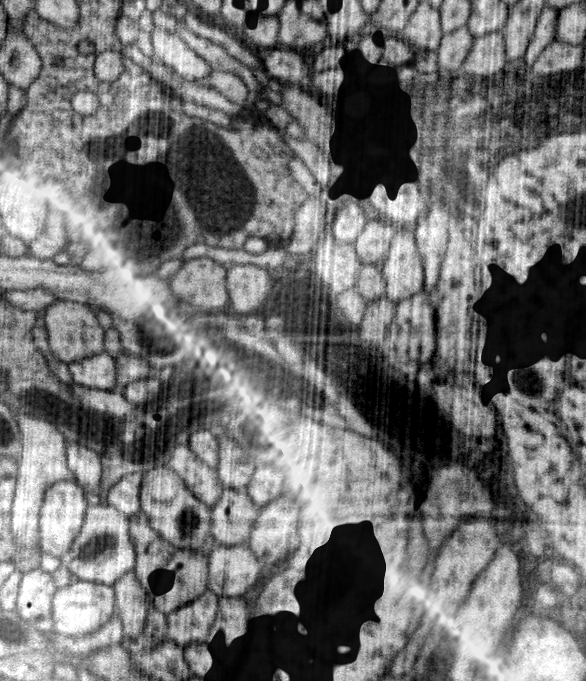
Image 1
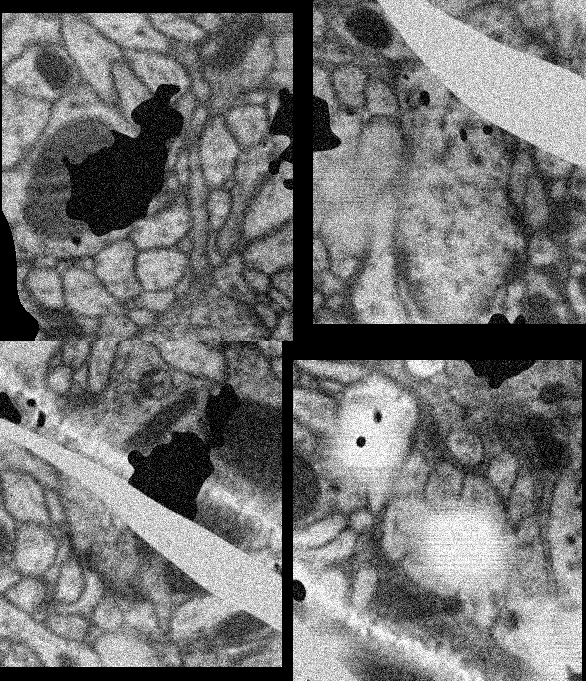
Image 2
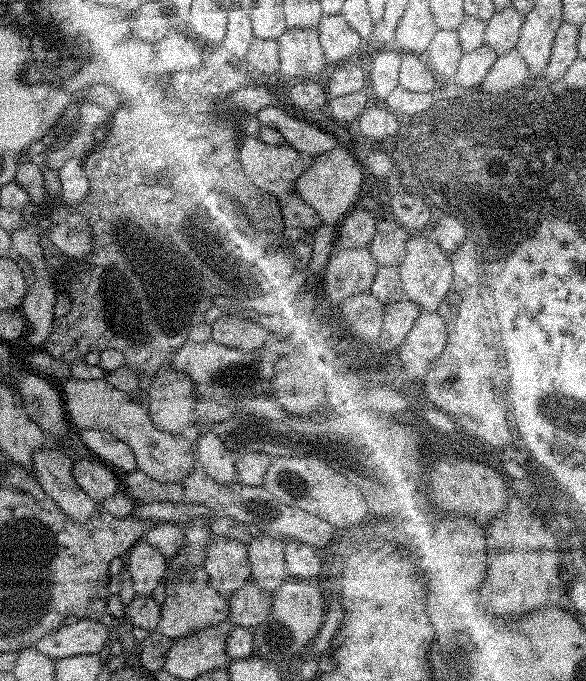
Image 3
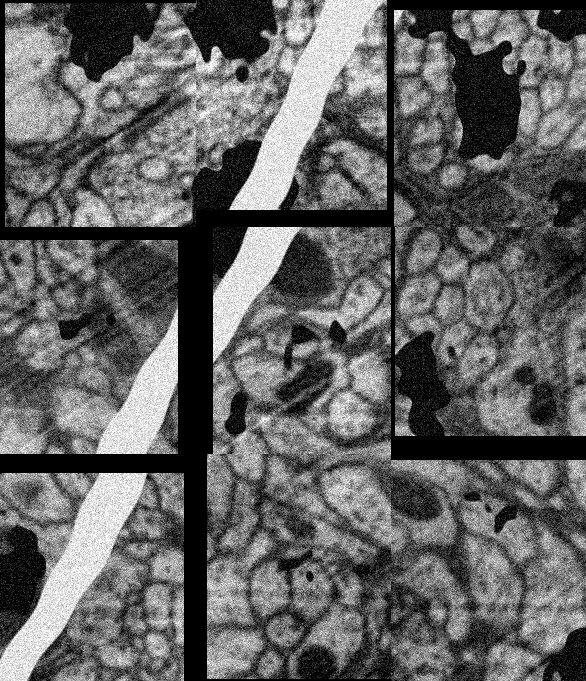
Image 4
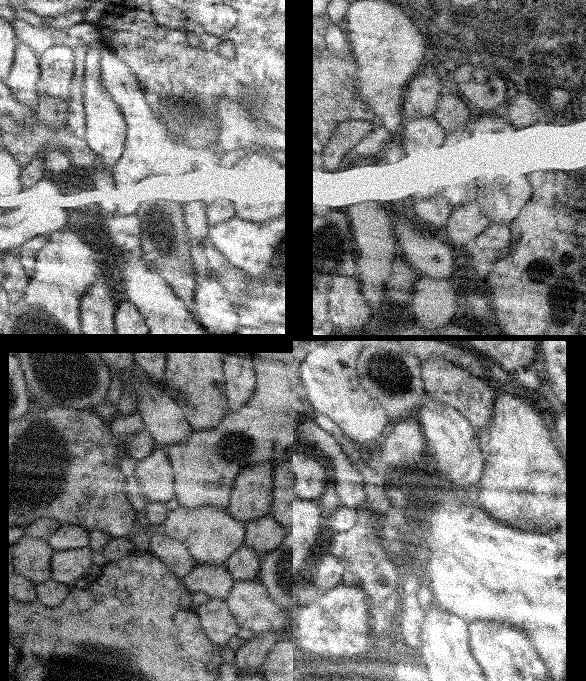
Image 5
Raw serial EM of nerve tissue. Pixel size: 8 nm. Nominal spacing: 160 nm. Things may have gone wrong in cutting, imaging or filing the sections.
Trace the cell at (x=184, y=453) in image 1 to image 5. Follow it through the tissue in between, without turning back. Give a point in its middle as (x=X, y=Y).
(x=252, y=494)

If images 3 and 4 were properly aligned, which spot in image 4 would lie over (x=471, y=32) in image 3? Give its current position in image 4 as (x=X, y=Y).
(x=546, y=97)

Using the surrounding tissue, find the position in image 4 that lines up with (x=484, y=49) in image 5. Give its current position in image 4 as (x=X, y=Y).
(x=475, y=218)

